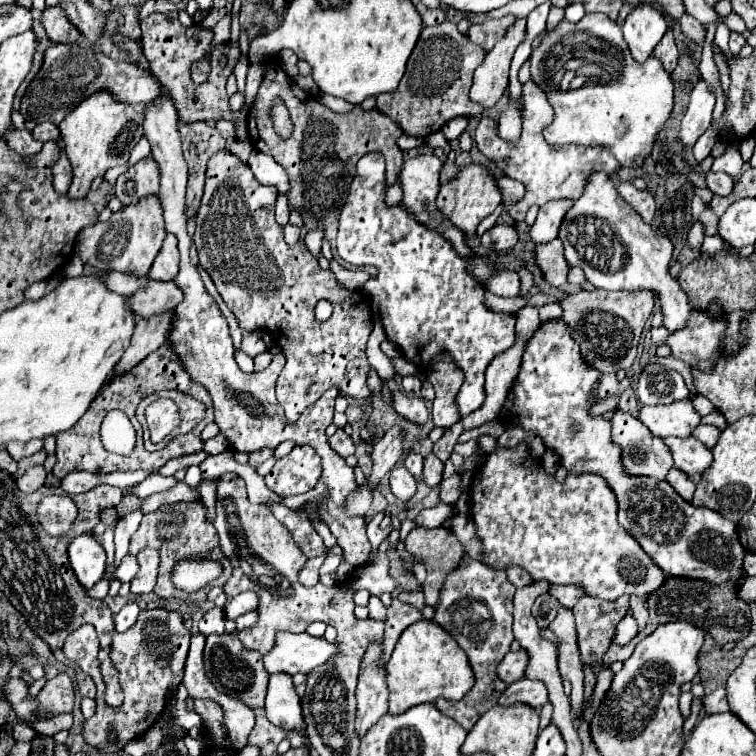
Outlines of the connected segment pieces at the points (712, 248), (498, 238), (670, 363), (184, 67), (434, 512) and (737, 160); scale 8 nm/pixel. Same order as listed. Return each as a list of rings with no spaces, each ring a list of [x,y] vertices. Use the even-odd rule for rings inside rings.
[[[706,236],[700,246],[700,252],[718,252],[718,250],[728,250],[728,246],[716,236]]]
[[[498,224],[494,228],[490,228],[482,238],[482,246],[486,250],[498,250],[498,252],[510,252],[514,250],[516,242],[518,242],[518,232],[514,226],[506,226],[506,224]]]
[[[654,356],[649,359],[648,364],[662,364],[663,366],[666,366],[666,368],[676,370],[682,374],[682,377],[684,378],[689,389],[689,400],[692,401],[698,395],[698,392],[693,384],[693,377],[690,372],[690,367],[687,366],[683,361],[675,359],[672,356],[666,358]]]
[[[166,12],[166,14],[150,14],[140,22],[142,28],[142,50],[146,60],[150,60],[150,72],[158,78],[158,82],[166,88],[166,92],[172,96],[178,116],[184,122],[210,122],[218,118],[234,118],[234,112],[228,106],[228,94],[224,90],[224,80],[232,74],[238,58],[240,58],[240,48],[232,44],[222,44],[214,50],[214,54],[208,54],[210,48],[210,38],[212,30],[204,30],[202,26],[192,26],[184,28],[178,22],[178,12]],[[208,56],[212,60],[212,71],[209,79],[202,85],[196,86],[190,80],[190,64],[198,58]],[[226,56],[226,68],[220,64],[220,58]]]
[[[438,504],[438,506],[432,506],[432,508],[426,508],[422,510],[418,516],[416,516],[416,524],[418,526],[442,526],[450,516],[456,514],[456,506],[450,506],[450,504]]]
[[[726,148],[726,152],[714,160],[714,166],[712,170],[714,172],[726,172],[728,176],[736,178],[742,170],[742,158],[740,158],[740,152],[736,148]]]

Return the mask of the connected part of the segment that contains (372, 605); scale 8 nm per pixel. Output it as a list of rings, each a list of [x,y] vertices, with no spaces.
[[[372,596],[370,602],[368,602],[368,610],[370,610],[370,618],[374,618],[374,620],[386,620],[386,608],[380,602],[380,598]]]

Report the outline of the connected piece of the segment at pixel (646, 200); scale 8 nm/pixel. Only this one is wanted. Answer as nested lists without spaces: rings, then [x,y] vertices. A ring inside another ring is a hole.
[[[622,182],[622,184],[616,186],[616,190],[618,190],[618,194],[642,216],[644,222],[650,222],[650,220],[652,220],[656,206],[654,206],[654,198],[652,198],[650,192],[646,192],[646,190],[644,190],[644,192],[636,190],[636,188],[632,186],[632,182]]]

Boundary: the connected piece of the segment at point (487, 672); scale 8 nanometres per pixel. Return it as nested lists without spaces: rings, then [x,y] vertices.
[[[466,552],[462,554],[460,564],[446,576],[444,586],[440,590],[434,622],[440,624],[468,654],[470,666],[476,676],[476,684],[462,700],[436,698],[434,706],[442,714],[454,718],[466,730],[470,730],[486,710],[496,706],[498,694],[502,694],[502,690],[506,690],[506,684],[502,680],[498,680],[498,676],[496,676],[496,666],[510,652],[510,644],[514,642],[514,636],[512,636],[514,592],[516,592],[516,588],[506,578],[504,572],[486,570],[486,566],[482,566],[478,560],[472,560]]]

